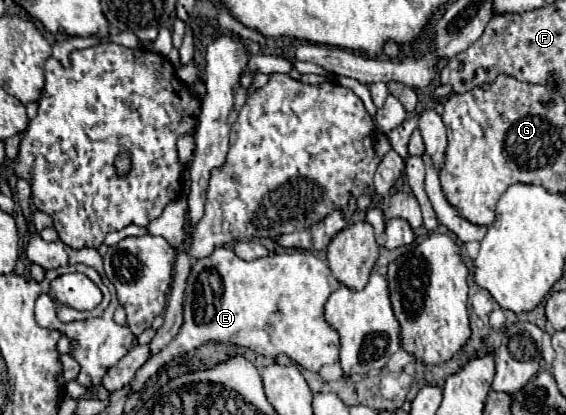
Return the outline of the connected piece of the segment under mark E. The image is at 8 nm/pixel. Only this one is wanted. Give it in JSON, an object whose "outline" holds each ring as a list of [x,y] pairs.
{"outline":[[[217,246],[211,256],[193,264],[187,280],[183,326],[167,348],[153,354],[137,370],[129,382],[131,394],[139,392],[163,364],[209,340],[235,342],[261,356],[285,354],[313,372],[319,372],[325,364],[339,362],[339,332],[325,320],[325,302],[339,286],[327,262],[315,258],[311,252],[269,254],[247,262],[231,248]]]}

